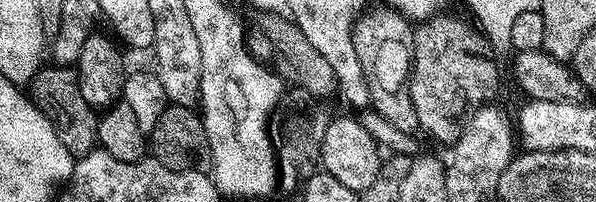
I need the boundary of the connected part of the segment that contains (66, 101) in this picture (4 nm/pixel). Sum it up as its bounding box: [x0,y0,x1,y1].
[28,62,99,158]

